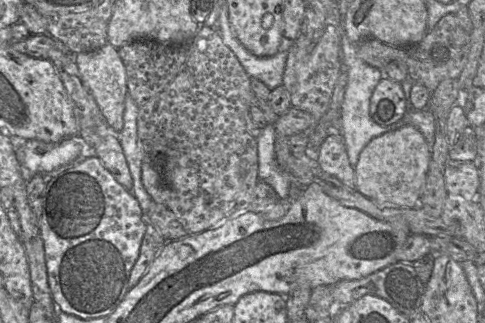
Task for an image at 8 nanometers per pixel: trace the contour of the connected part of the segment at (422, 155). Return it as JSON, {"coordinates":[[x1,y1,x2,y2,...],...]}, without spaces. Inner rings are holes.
{"coordinates":[[405,125,387,132,373,138,360,153,354,168,355,188,375,202,415,208,424,191,430,158,430,147,414,126]]}

